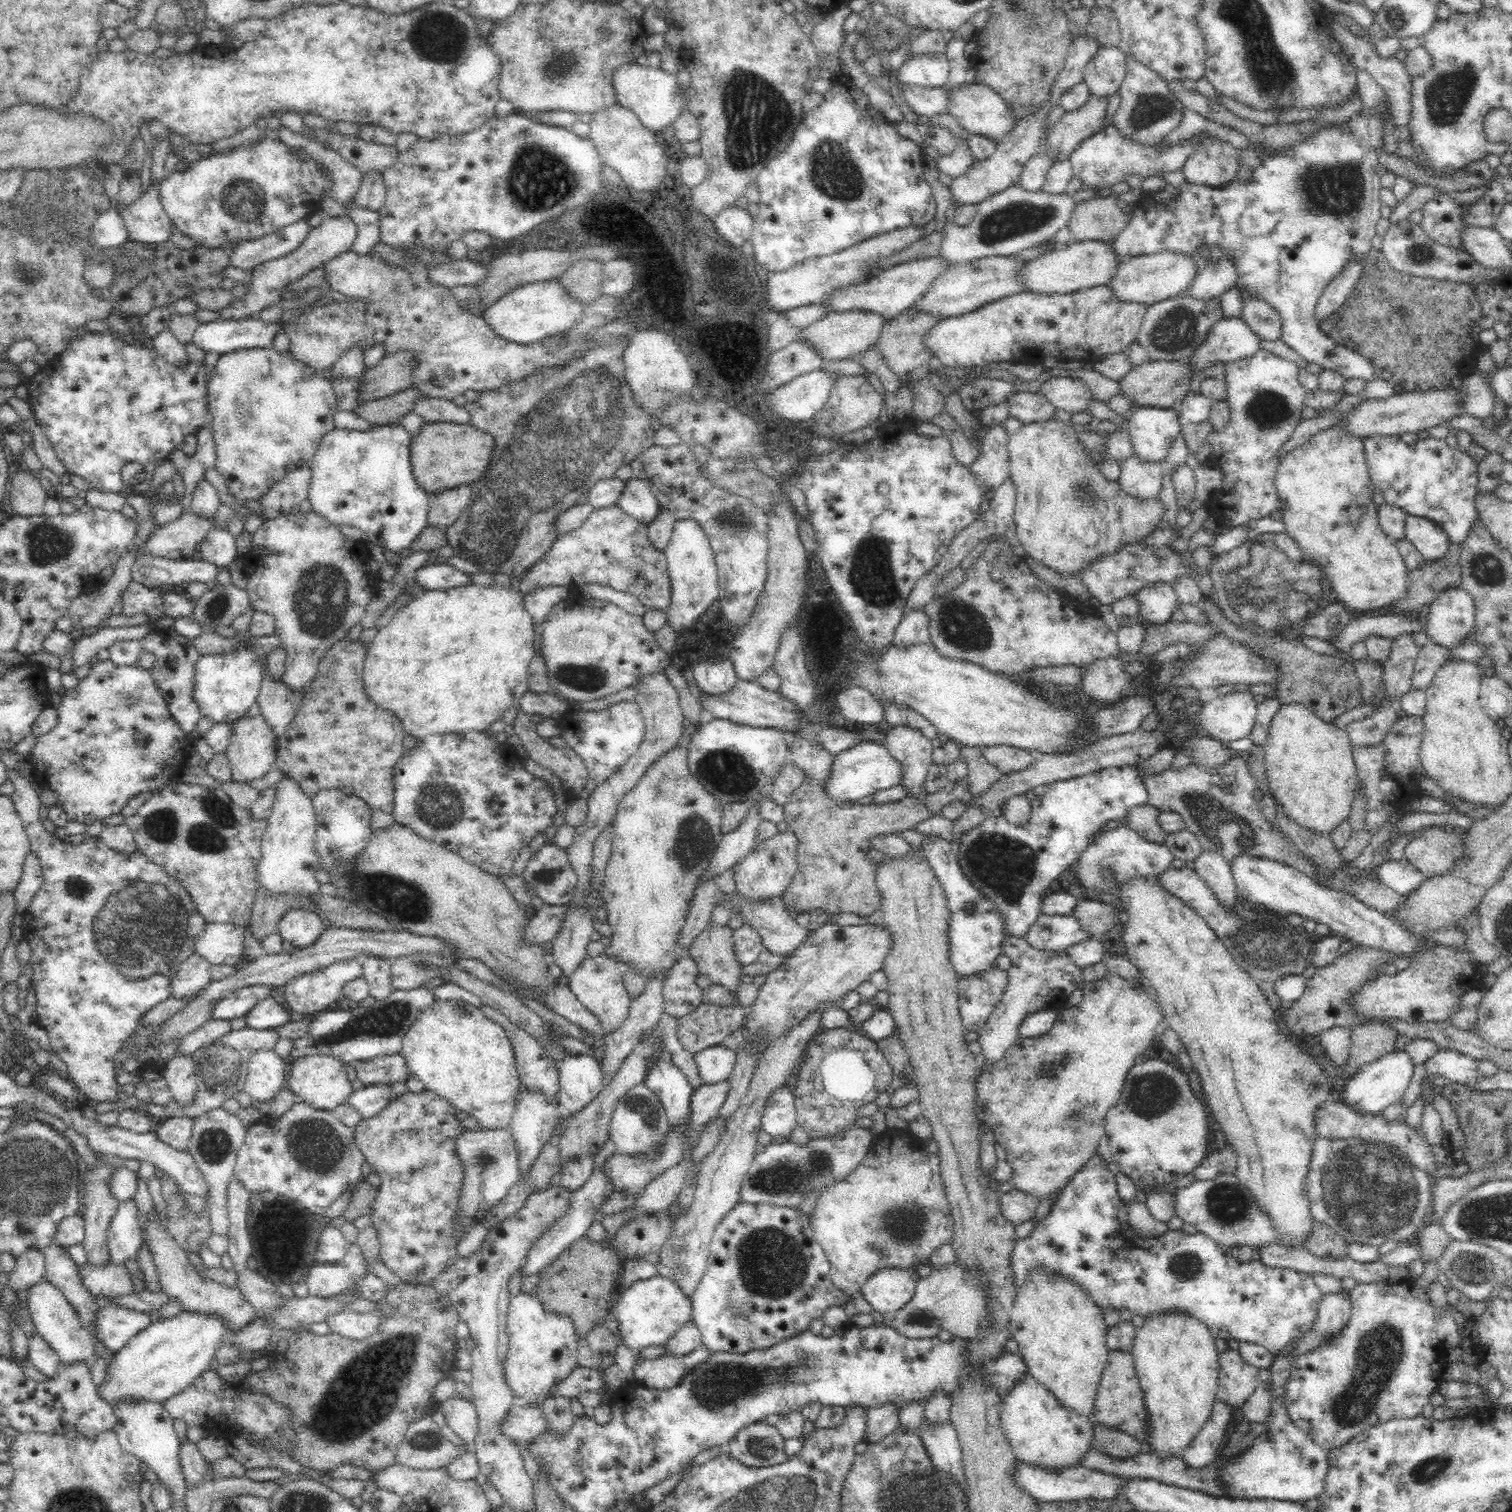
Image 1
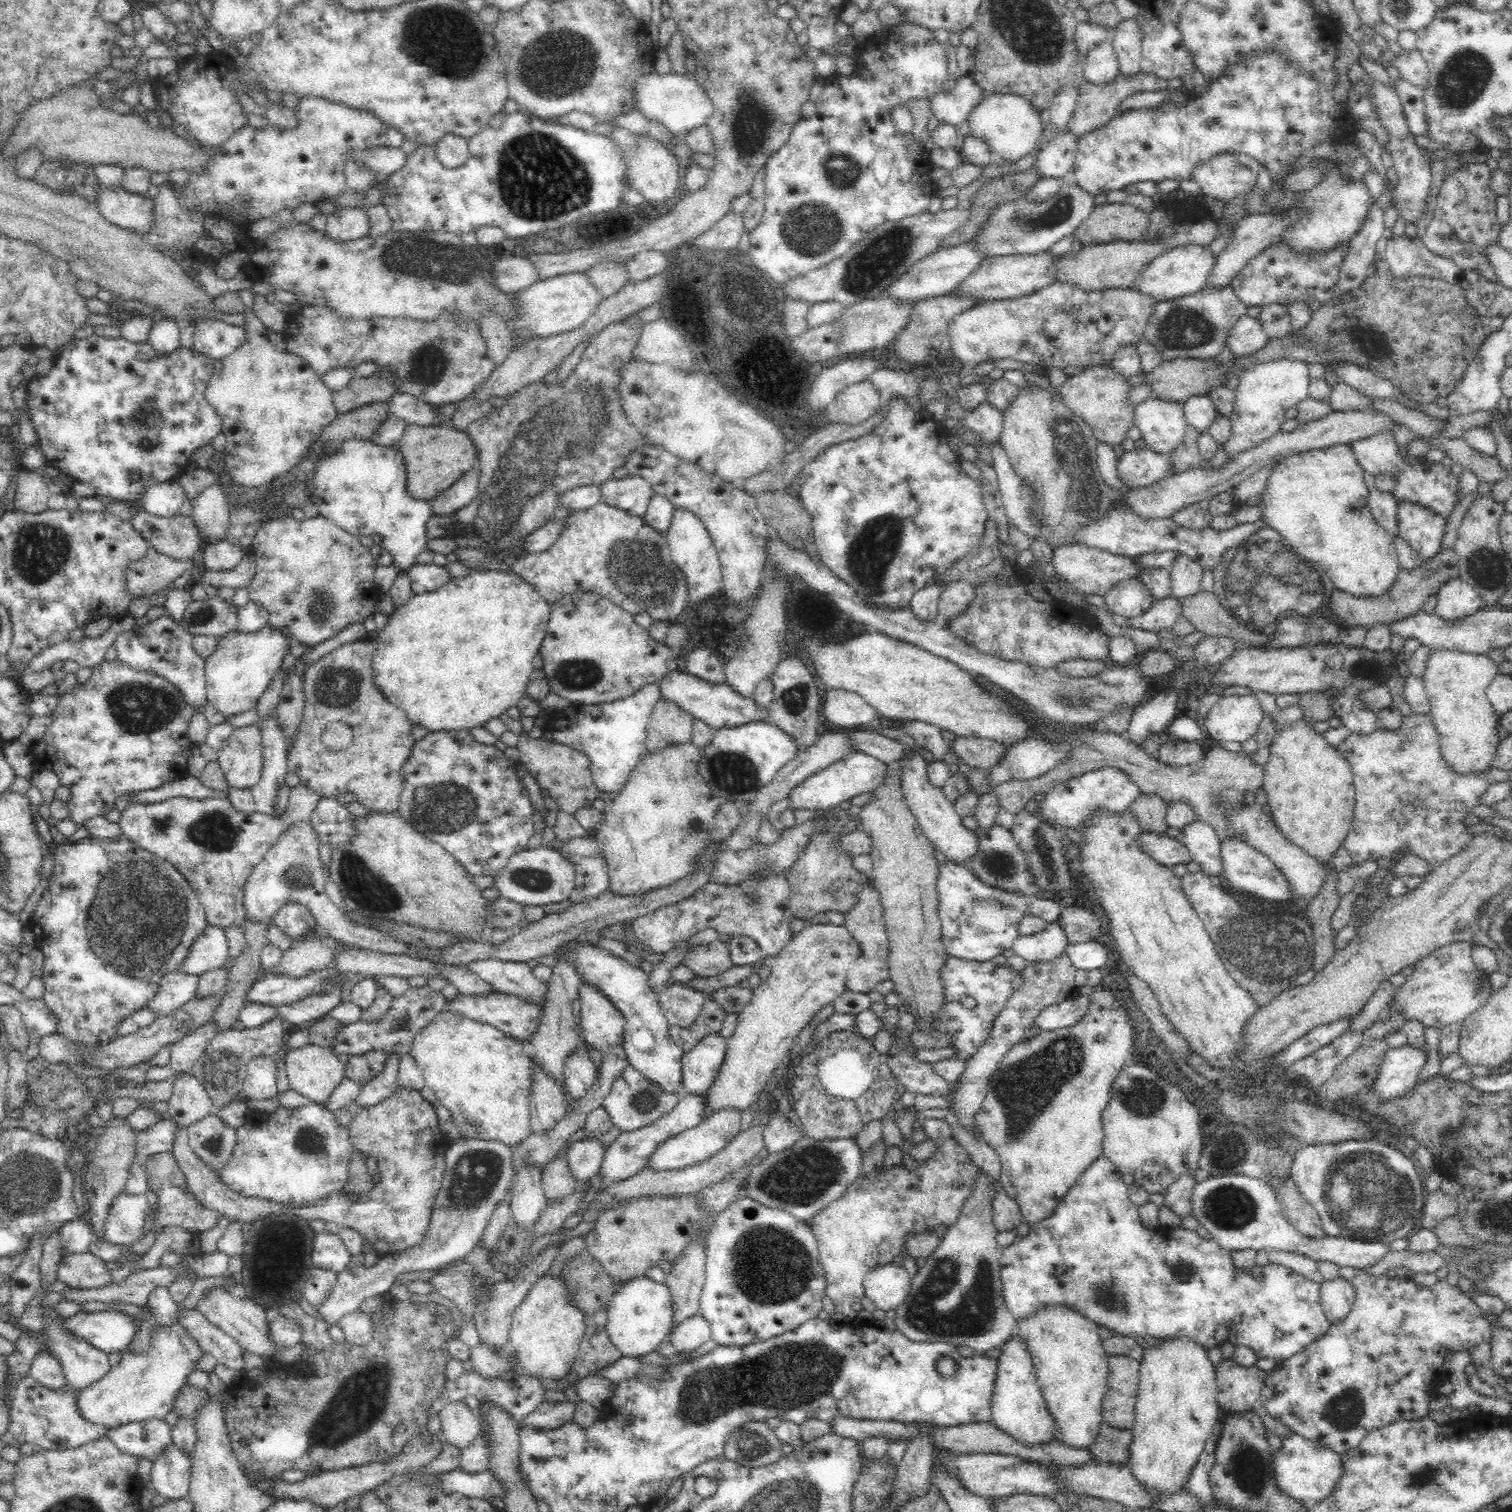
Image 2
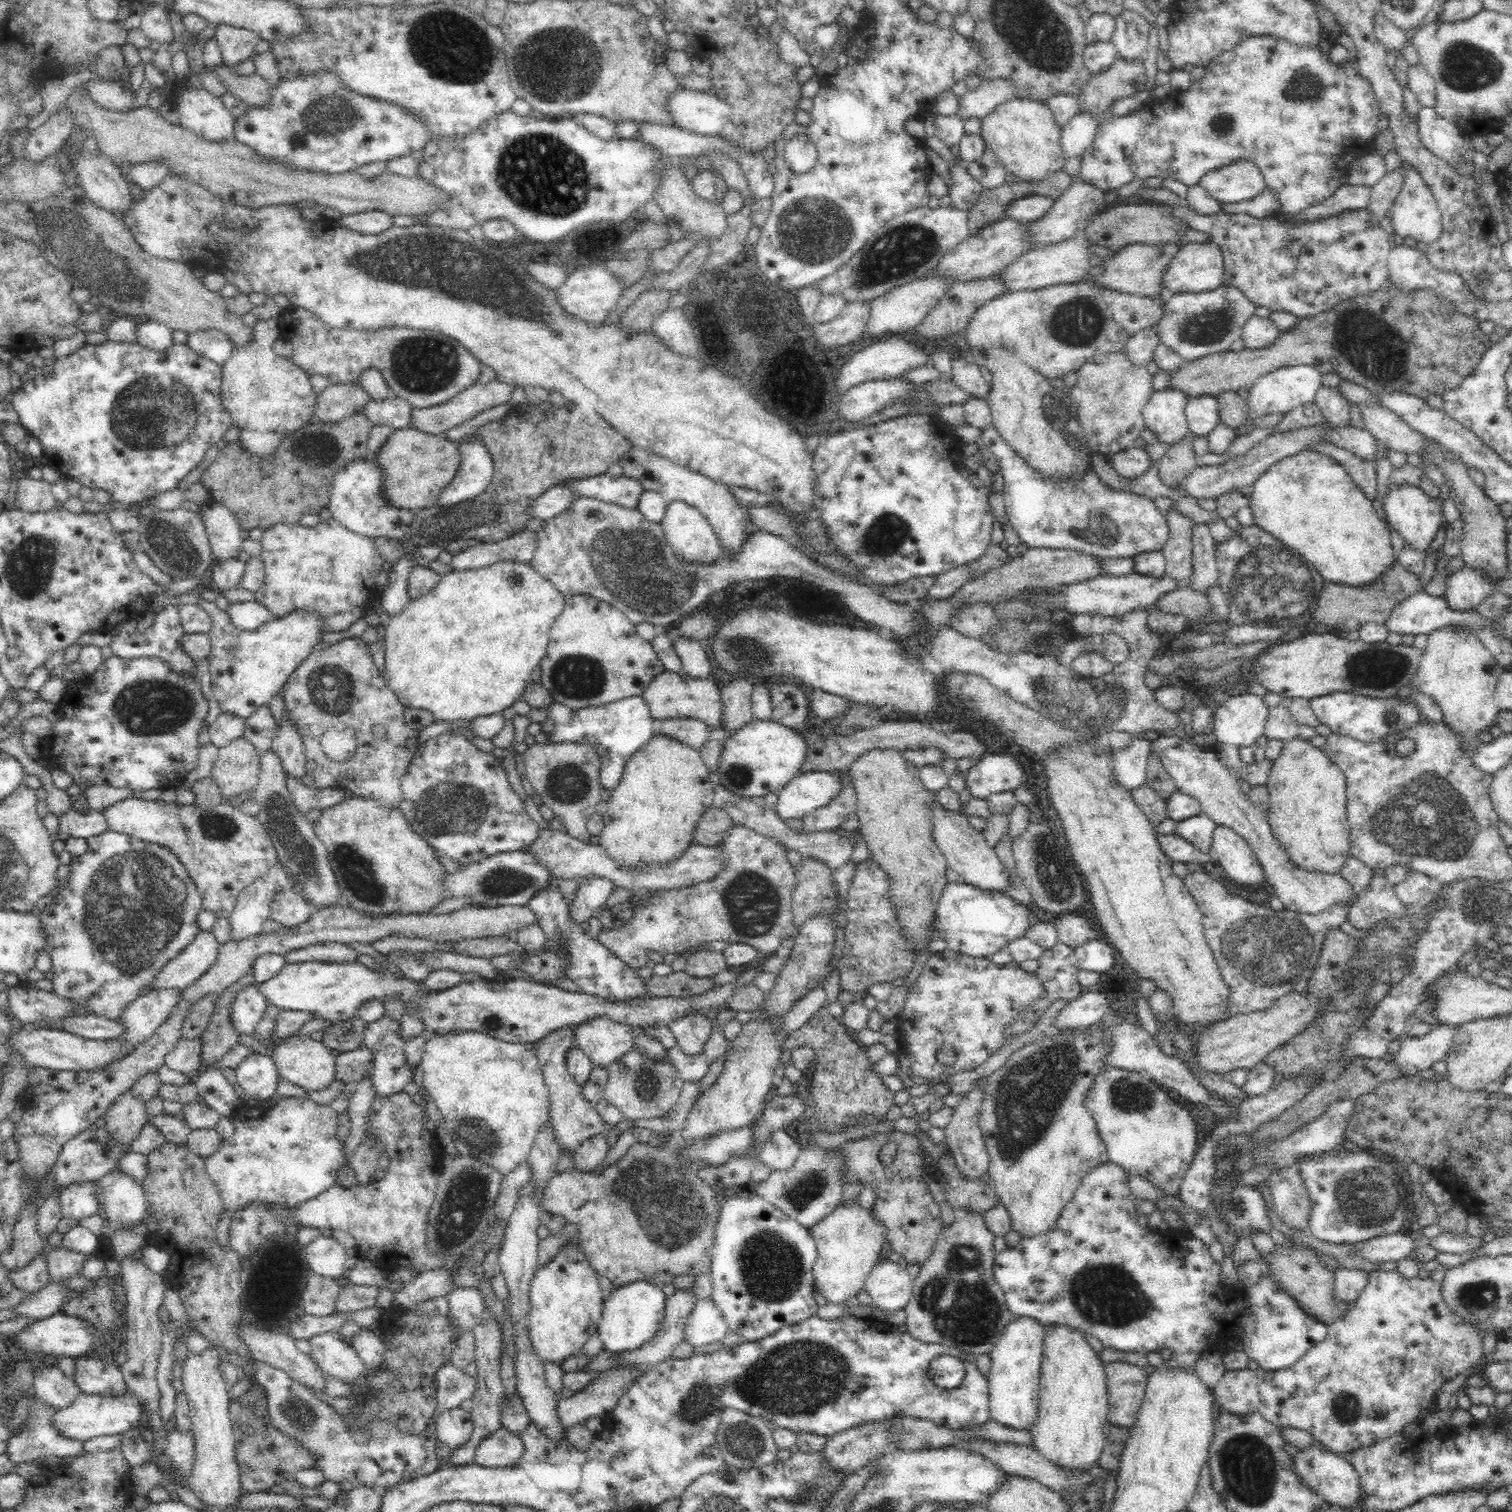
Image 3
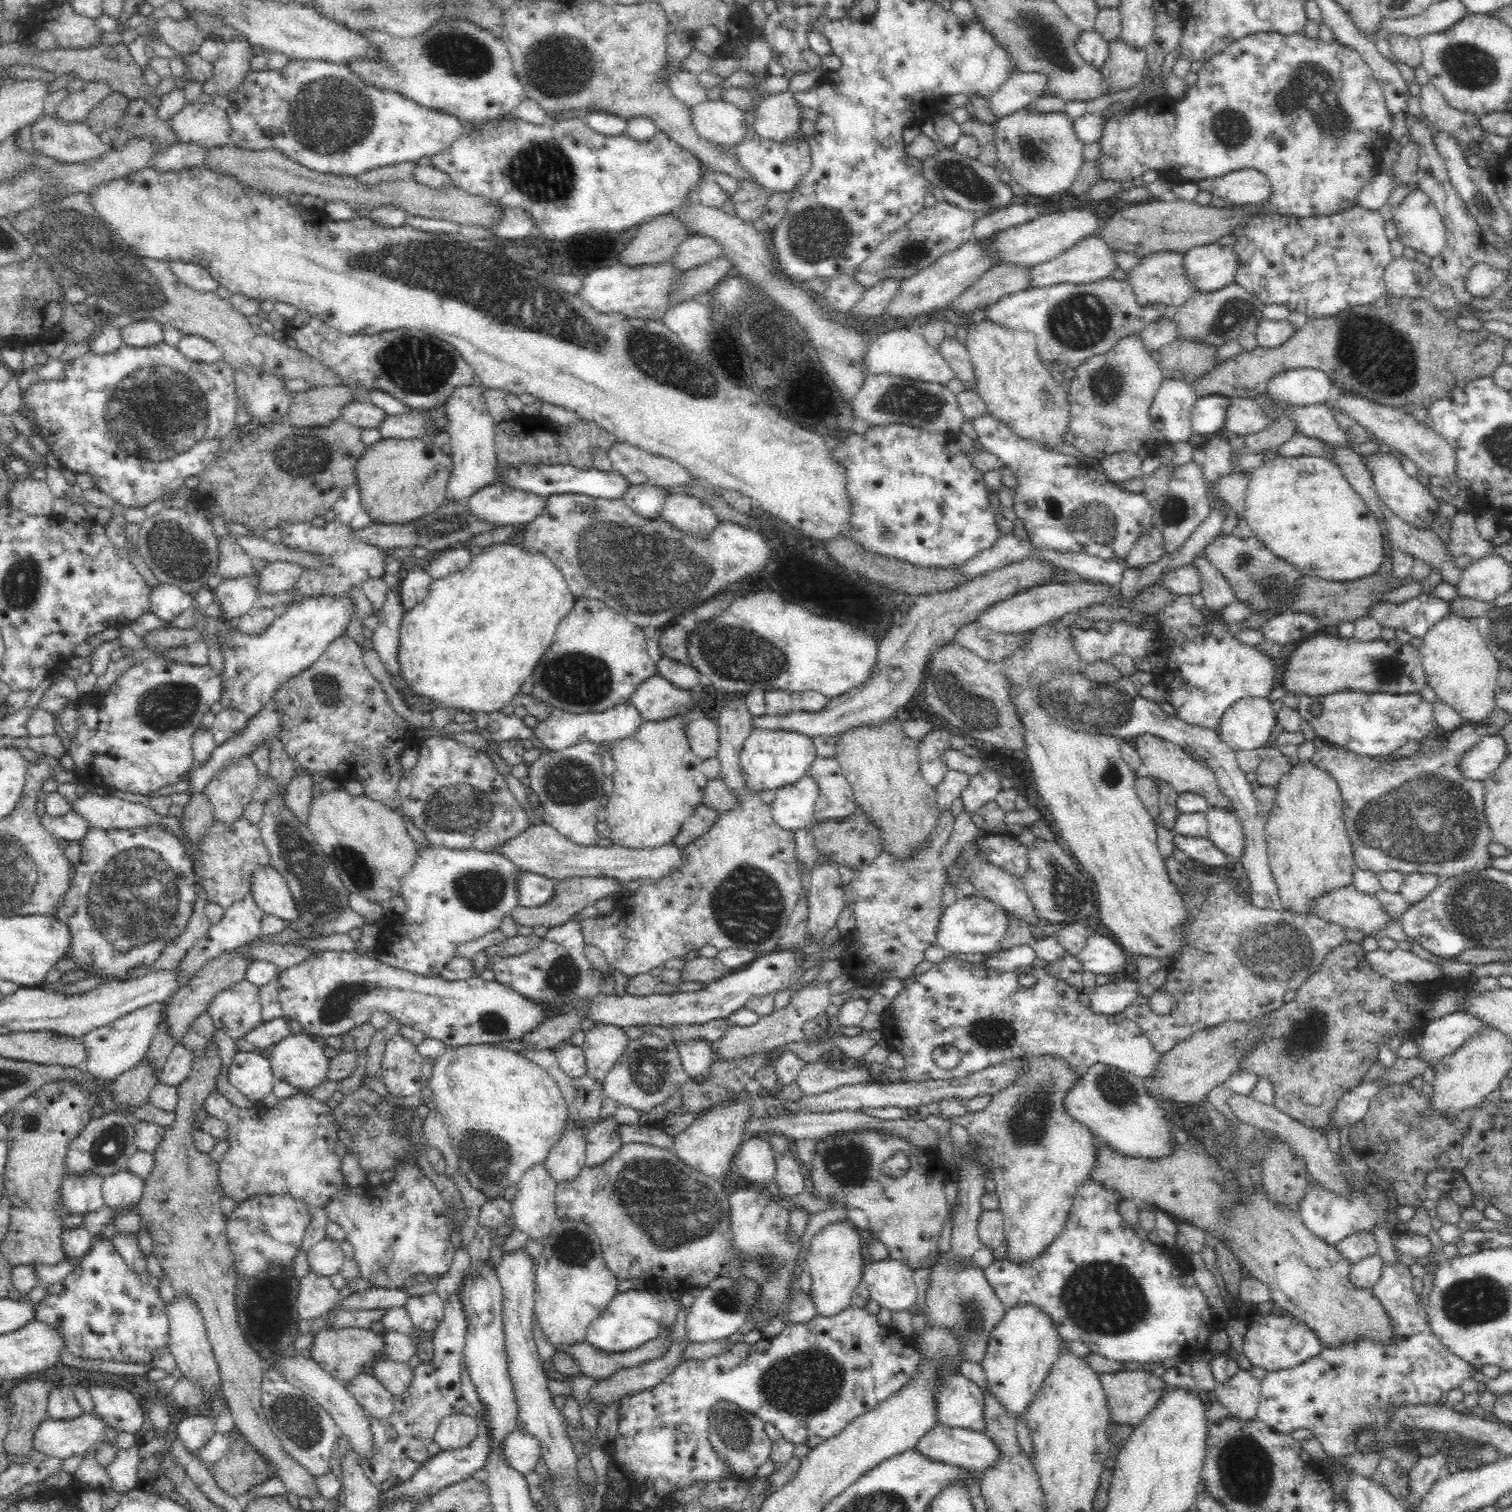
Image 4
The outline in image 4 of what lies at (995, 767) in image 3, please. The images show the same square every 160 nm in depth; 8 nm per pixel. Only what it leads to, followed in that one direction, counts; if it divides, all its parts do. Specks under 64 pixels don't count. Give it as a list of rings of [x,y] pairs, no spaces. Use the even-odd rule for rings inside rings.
[[[992,767],[984,769],[980,774],[969,778],[969,785],[961,792],[964,811],[974,815],[978,809],[990,800],[995,800],[996,794],[1002,789],[1000,785],[1000,773],[992,770]]]

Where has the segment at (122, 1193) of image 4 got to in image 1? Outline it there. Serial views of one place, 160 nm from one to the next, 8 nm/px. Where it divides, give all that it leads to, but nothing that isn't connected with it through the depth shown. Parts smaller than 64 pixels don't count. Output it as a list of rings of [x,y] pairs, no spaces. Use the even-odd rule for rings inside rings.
[[[134,1198],[122,1200],[107,1230],[107,1245],[111,1262],[123,1264],[126,1258],[135,1260],[142,1244],[139,1208]]]

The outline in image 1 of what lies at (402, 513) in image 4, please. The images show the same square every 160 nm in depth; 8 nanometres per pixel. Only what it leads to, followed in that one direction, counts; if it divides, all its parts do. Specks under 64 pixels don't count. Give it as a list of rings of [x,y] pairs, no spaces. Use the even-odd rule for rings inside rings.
[[[435,422],[422,424],[410,438],[410,460],[416,483],[428,494],[448,491],[480,478],[492,454],[492,437],[470,423]]]

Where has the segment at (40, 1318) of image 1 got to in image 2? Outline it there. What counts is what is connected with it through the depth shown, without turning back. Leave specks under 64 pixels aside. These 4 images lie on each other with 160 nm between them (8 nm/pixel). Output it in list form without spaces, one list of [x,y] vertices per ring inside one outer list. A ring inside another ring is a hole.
[[[53,1316],[41,1333],[51,1344],[51,1352],[60,1361],[68,1386],[76,1392],[94,1384],[110,1369],[108,1353],[62,1331],[62,1317]]]

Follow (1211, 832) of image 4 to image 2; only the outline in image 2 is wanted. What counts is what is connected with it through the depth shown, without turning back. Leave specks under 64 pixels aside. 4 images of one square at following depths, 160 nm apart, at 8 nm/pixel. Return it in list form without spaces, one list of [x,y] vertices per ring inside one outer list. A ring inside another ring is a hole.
[[[1226,836],[1220,840],[1220,858],[1222,859],[1222,876],[1228,878],[1228,883],[1236,890],[1251,892],[1260,898],[1274,900],[1274,902],[1290,899],[1290,889],[1288,889],[1290,885],[1286,877],[1266,855],[1247,845],[1240,836]]]

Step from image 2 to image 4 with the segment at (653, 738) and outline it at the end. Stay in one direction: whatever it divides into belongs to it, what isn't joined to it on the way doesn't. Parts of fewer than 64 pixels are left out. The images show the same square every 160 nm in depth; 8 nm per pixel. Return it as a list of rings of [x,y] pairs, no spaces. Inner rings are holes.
[[[696,714],[687,722],[686,732],[691,749],[701,761],[717,756],[719,732],[714,719]]]

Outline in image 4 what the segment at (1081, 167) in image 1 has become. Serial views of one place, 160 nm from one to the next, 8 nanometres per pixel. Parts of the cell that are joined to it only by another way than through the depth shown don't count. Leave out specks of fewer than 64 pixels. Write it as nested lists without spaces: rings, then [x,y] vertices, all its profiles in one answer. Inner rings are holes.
[[[1256,33],[1243,36],[1231,42],[1224,50],[1209,58],[1198,74],[1198,82],[1189,86],[1186,96],[1180,101],[1163,98],[1162,106],[1154,109],[1135,107],[1116,113],[1103,126],[1103,134],[1100,140],[1100,158],[1097,159],[1101,170],[1101,178],[1104,180],[1132,181],[1140,177],[1146,170],[1157,170],[1162,176],[1171,181],[1193,181],[1211,179],[1224,176],[1242,168],[1253,168],[1263,172],[1272,185],[1272,196],[1267,204],[1269,211],[1279,215],[1293,217],[1311,217],[1331,215],[1348,210],[1358,205],[1360,190],[1370,182],[1376,174],[1379,152],[1390,142],[1393,116],[1388,111],[1381,86],[1377,78],[1373,76],[1370,68],[1362,61],[1360,54],[1351,46],[1344,45],[1340,41],[1322,41],[1319,38],[1312,39],[1306,35],[1283,35],[1280,33]]]

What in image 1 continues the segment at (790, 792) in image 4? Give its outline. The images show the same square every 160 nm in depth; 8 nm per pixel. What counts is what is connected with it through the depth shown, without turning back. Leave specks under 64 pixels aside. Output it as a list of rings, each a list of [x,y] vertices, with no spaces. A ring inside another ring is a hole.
[[[862,741],[848,750],[833,755],[828,780],[822,782],[822,791],[828,799],[857,801],[880,790],[896,786],[902,778],[900,763],[889,753],[887,747],[875,741]]]

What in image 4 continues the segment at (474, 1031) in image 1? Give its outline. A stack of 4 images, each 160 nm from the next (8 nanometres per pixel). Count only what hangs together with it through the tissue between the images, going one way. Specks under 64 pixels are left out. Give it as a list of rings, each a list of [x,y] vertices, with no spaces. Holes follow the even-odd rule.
[[[486,1043],[448,1047],[447,1052],[434,1060],[430,1087],[433,1102],[448,1129],[459,1171],[472,1188],[486,1195],[487,1201],[504,1199],[506,1190],[516,1187],[526,1171],[545,1164],[550,1150],[569,1124],[566,1102],[557,1083],[546,1070],[517,1052],[487,1046]]]

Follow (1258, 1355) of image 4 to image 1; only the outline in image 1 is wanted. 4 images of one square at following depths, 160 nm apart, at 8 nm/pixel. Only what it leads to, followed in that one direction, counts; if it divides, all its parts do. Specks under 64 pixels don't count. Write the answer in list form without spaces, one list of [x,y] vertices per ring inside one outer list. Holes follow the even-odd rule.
[[[1096,1155],[1091,1160],[1088,1160],[1082,1169],[1080,1169],[1058,1192],[1055,1200],[1050,1206],[1049,1215],[1044,1219],[1036,1222],[1033,1231],[1022,1239],[1017,1239],[1012,1254],[1008,1258],[1008,1266],[1012,1269],[1012,1283],[1019,1291],[1020,1287],[1025,1283],[1032,1271],[1044,1271],[1044,1275],[1060,1275],[1062,1279],[1068,1279],[1072,1283],[1078,1283],[1080,1289],[1084,1289],[1087,1297],[1093,1301],[1098,1309],[1102,1310],[1116,1310],[1121,1308],[1130,1310],[1133,1314],[1143,1318],[1143,1320],[1159,1317],[1168,1313],[1176,1313],[1182,1317],[1192,1317],[1204,1323],[1204,1326],[1209,1328],[1212,1339],[1237,1340],[1239,1342],[1254,1343],[1266,1348],[1273,1355],[1278,1354],[1290,1346],[1294,1346],[1296,1342],[1303,1339],[1308,1333],[1313,1331],[1317,1319],[1317,1310],[1324,1292],[1320,1290],[1319,1285],[1314,1282],[1310,1274],[1305,1272],[1298,1272],[1290,1270],[1289,1268],[1274,1268],[1262,1261],[1239,1261],[1231,1251],[1230,1247],[1218,1244],[1215,1240],[1208,1238],[1205,1234],[1198,1231],[1194,1235],[1190,1235],[1182,1229],[1168,1229],[1168,1232],[1157,1237],[1143,1237],[1138,1234],[1129,1223],[1129,1205],[1120,1198],[1115,1175],[1108,1169],[1108,1161],[1102,1156]]]

